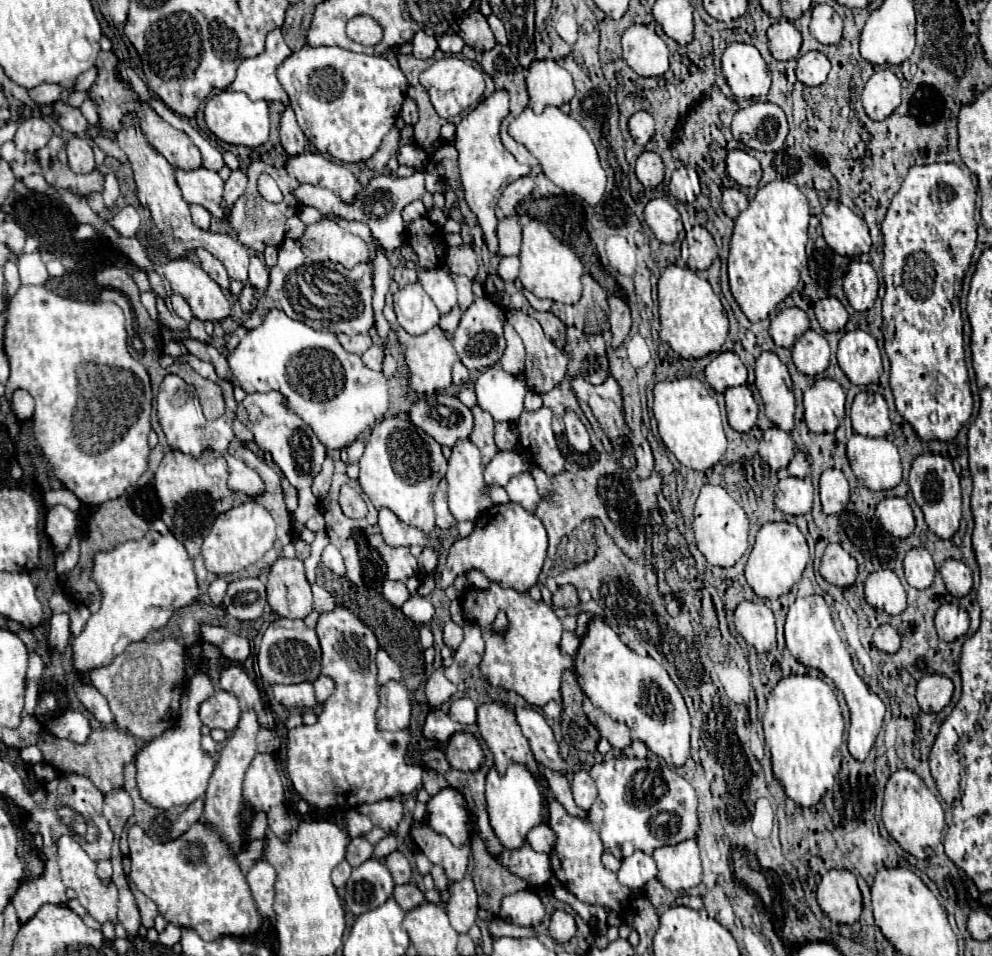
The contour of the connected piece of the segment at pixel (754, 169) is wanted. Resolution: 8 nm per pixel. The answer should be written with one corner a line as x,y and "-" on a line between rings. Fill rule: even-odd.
735,149
727,155
727,175
741,187
753,187
761,181
761,165
747,151

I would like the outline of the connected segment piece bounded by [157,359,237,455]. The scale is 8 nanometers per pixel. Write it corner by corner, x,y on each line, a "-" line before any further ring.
195,359
195,371
201,373
203,377
215,381
221,391
223,391
223,399
225,399
225,413
215,419
215,421
207,421
201,413
201,405
199,405
199,399
197,395
191,395
187,391
187,385
183,383
183,387
177,387
177,379
175,375
167,375
159,387
159,395
157,395
157,417
159,417
159,423
163,427
163,433
167,437
167,443
171,449
179,449
183,453
189,453
189,455
199,455
203,449
213,449
213,451
219,451
221,455
229,455
227,453
227,445
231,443
231,439
235,437
233,431
231,431
231,423
235,419
235,413
237,413
237,405
235,405
235,399
233,399
233,387
229,381
217,377
215,369
211,363
207,361
201,361
201,359

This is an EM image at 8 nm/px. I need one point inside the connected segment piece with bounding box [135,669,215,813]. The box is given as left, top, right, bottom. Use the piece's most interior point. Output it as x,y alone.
173,770

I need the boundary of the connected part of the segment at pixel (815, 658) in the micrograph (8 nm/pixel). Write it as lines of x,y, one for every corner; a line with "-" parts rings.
821,595
797,597
793,601
793,605
787,611
785,641
787,641
787,649
791,651
791,655
797,661
801,661
807,667
815,667
815,669
823,671
843,691
845,701
849,705
849,713
851,713
851,727
849,727
847,747
849,747
849,753
855,759
863,761
869,755
871,747
875,745
877,733
881,731
885,705
879,699
879,695
875,695
871,691
871,687
863,681
863,677
857,675
857,671
853,667
853,661
851,661
851,655
847,651
847,645
843,643
843,639
839,637
839,633
835,629
831,609
829,609
827,601

